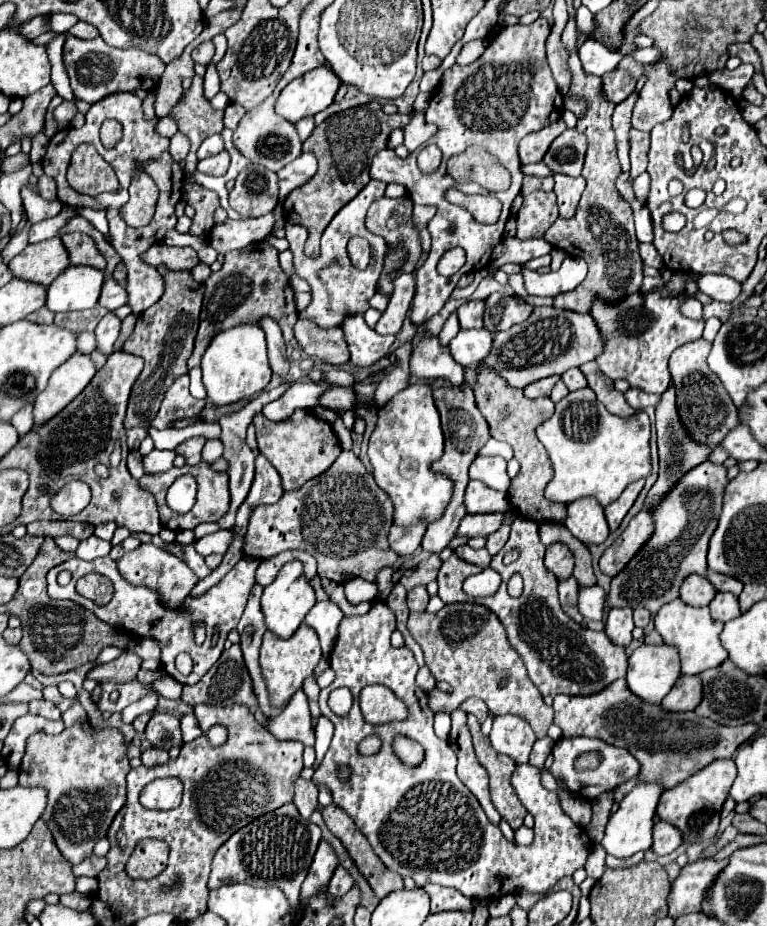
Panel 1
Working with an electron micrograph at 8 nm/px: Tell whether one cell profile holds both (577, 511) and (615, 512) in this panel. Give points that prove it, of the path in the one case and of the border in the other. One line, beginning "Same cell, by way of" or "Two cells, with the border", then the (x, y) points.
Two cells, with the border (604, 508), (604, 514), (610, 532)

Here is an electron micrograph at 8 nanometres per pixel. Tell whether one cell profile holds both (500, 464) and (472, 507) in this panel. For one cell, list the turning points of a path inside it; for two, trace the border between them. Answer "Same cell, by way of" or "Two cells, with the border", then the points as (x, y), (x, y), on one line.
Two cells, with the border (470, 480), (482, 481), (483, 483), (485, 483), (485, 485), (487, 485), (487, 487), (492, 487), (497, 491), (506, 493)

